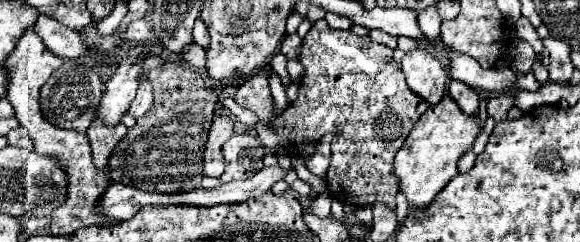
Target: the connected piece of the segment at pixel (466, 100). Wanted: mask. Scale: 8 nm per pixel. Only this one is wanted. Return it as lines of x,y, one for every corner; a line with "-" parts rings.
451,81
449,83
449,95
457,101
457,105
461,107
463,113
477,115
481,97
479,97
477,91
473,91
473,87
469,87
469,85
461,83
461,81

